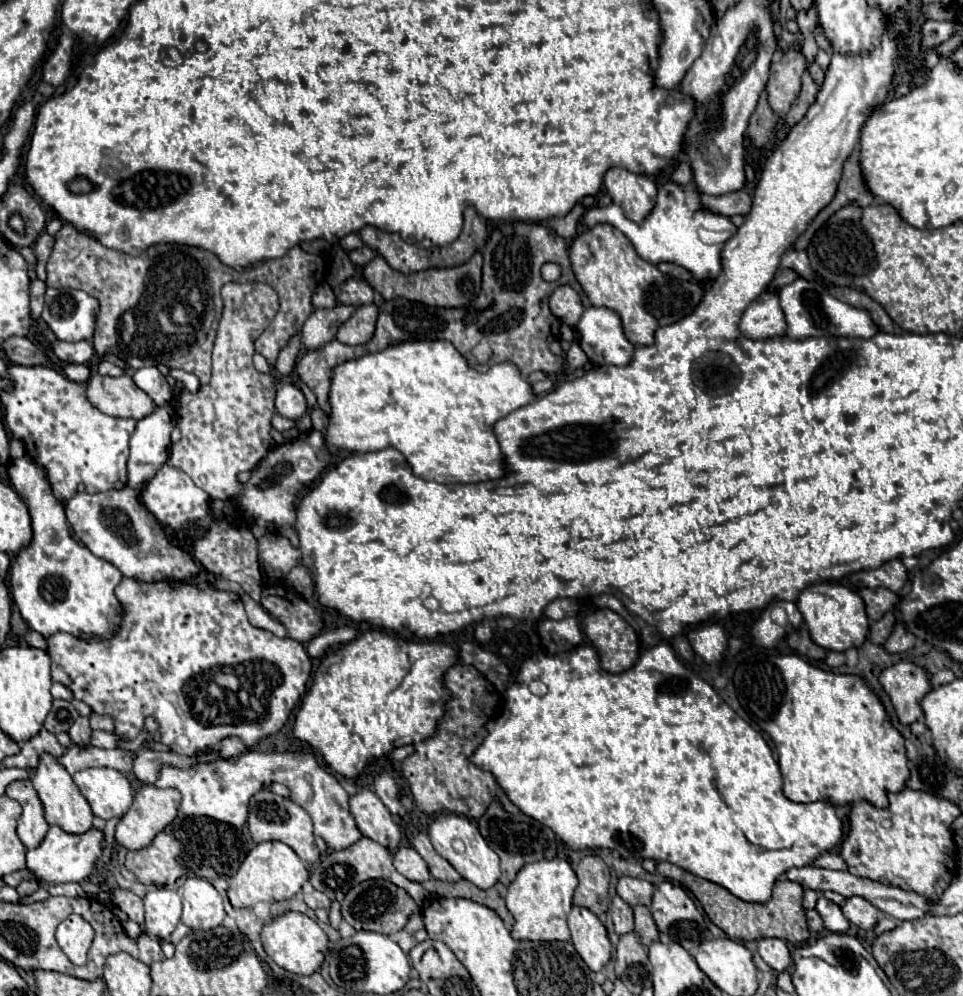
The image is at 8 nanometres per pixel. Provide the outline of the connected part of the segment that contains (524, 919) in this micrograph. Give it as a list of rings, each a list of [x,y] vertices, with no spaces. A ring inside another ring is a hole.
[[[544,858],[532,864],[526,864],[518,876],[508,886],[506,906],[516,918],[512,926],[512,936],[516,940],[534,940],[534,942],[550,942],[550,940],[570,940],[567,916],[573,906],[574,888],[578,886],[578,878],[572,866],[564,858]]]

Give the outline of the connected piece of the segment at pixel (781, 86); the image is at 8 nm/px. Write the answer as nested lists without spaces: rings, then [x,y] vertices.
[[[788,50],[780,62],[774,62],[772,68],[770,68],[770,80],[768,80],[768,86],[766,86],[766,92],[768,92],[768,102],[772,106],[772,110],[778,114],[778,116],[784,116],[788,110],[790,110],[790,104],[792,100],[798,96],[800,92],[800,76],[804,70],[810,70],[812,78],[816,84],[822,84],[824,80],[824,72],[820,70],[820,66],[814,62],[814,64],[808,64],[804,54],[802,52],[794,52],[794,50]]]

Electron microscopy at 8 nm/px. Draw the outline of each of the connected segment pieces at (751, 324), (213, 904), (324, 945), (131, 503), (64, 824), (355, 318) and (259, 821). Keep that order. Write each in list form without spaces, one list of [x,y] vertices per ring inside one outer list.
[[[762,292],[746,308],[740,320],[740,330],[746,338],[752,340],[768,340],[782,336],[786,332],[786,320],[778,304],[778,296],[772,292]]]
[[[192,876],[184,882],[182,888],[182,922],[192,930],[210,930],[222,924],[226,912],[222,896],[216,888],[198,876]]]
[[[284,912],[262,928],[262,946],[264,946],[266,954],[280,968],[284,968],[292,974],[310,976],[316,970],[320,970],[320,966],[324,962],[324,956],[328,952],[328,936],[318,926],[318,922],[314,922],[306,914],[302,914],[302,912]]]
[[[128,486],[102,494],[76,494],[66,504],[66,518],[76,538],[92,554],[112,562],[126,578],[140,582],[176,582],[202,572],[202,566],[194,560],[194,554],[188,548],[182,548],[176,542],[168,540],[168,530],[160,526],[148,510],[144,514],[140,492]]]
[[[40,754],[40,762],[34,770],[34,776],[32,776],[32,784],[44,804],[44,810],[46,810],[46,820],[50,824],[58,824],[60,828],[66,828],[66,832],[86,832],[90,830],[92,826],[92,808],[88,804],[88,800],[80,794],[78,786],[74,784],[72,776],[68,774],[68,770],[52,756],[52,754]]]
[[[358,306],[352,316],[338,328],[336,340],[342,344],[366,344],[374,336],[376,328],[376,318],[378,318],[378,306]]]
[[[270,790],[256,792],[248,802],[248,828],[254,842],[268,842],[268,840],[280,840],[288,844],[306,864],[316,864],[320,860],[320,852],[314,844],[314,832],[312,832],[312,818],[310,814],[294,804],[288,798],[282,798],[278,794],[272,794]]]

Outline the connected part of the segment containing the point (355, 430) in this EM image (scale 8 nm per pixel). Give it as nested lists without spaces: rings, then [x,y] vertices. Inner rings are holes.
[[[448,340],[400,342],[378,354],[368,354],[334,368],[330,390],[332,414],[324,434],[326,444],[350,452],[376,452],[392,446],[406,456],[414,474],[424,480],[476,484],[506,476],[506,462],[494,434],[494,424],[532,400],[530,382],[512,362],[500,362],[488,368],[488,372],[478,372]]]

